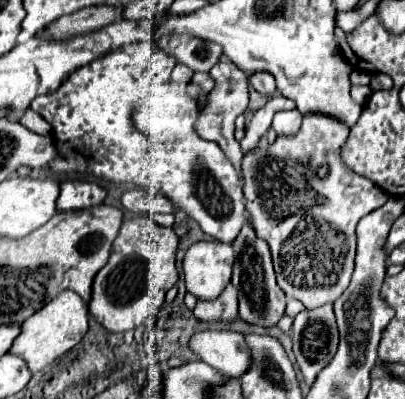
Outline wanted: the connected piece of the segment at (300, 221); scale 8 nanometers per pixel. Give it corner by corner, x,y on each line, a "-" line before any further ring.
304,116
302,126
300,126
300,130
296,134
292,134
292,136
278,136
268,148
264,148
264,150
262,148
254,148
252,152
244,152
244,158
242,158
242,182
244,182
244,198
246,198
246,212
248,212
250,224
252,224
254,232
256,232
256,236
262,238
264,242
268,242
278,286
284,290
284,294
288,298
300,300
308,310
318,308
318,306
322,306
326,302
334,302
348,288
350,276
352,276
352,270
354,270
354,256
356,256
356,224
366,214
370,214
372,210
376,210
376,208
386,204
386,192
380,190
380,186
376,186
368,178
352,172
344,164
344,160
340,156
340,150
346,144
348,132
350,130
344,128
344,124
340,124
336,120
328,120
328,116

